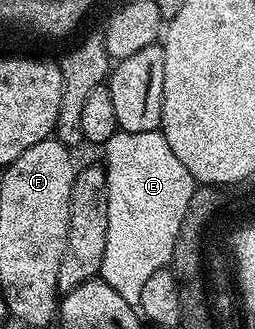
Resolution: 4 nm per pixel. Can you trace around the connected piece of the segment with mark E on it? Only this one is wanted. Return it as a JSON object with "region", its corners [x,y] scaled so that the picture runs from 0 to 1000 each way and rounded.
{"region":[[[471,398],[420,426],[412,462],[427,714],[388,842],[475,909],[541,930],[569,860],[690,790],[686,742],[773,553],[624,398]]]}

